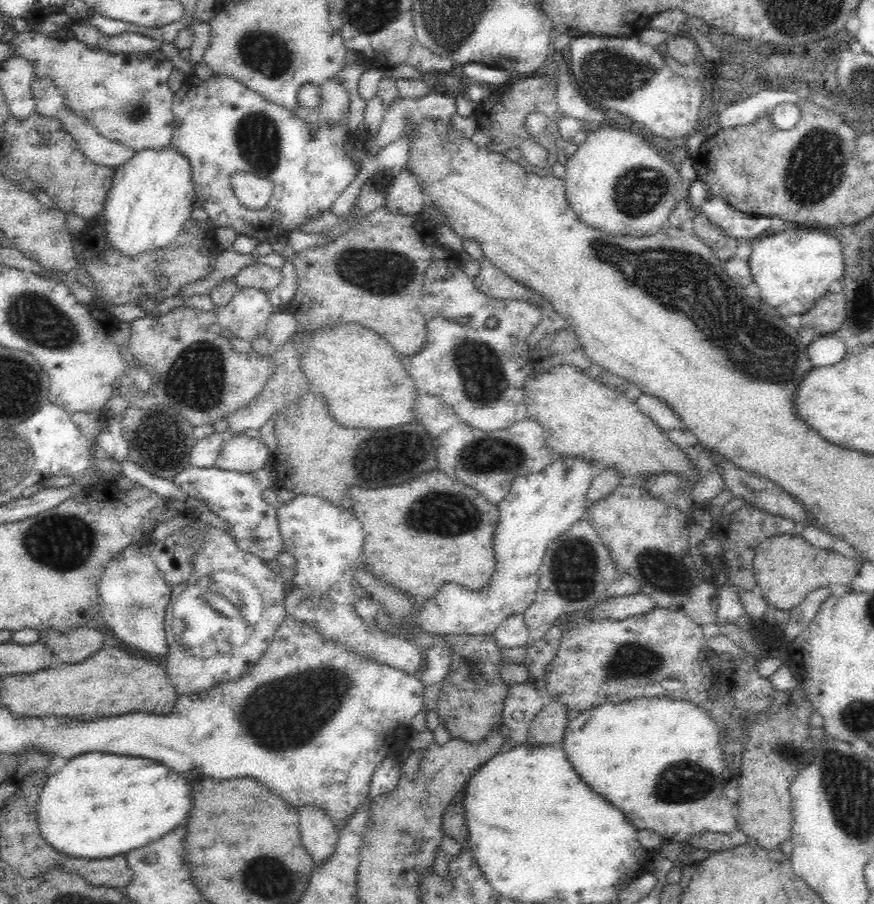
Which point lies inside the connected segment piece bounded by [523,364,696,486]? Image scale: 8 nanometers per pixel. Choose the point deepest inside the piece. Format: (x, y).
(581, 417)

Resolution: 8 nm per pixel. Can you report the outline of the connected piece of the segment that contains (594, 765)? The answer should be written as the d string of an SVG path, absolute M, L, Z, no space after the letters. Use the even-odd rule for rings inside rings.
M642 698L642 700L630 700L624 703L606 703L593 706L588 710L581 711L577 718L568 721L564 738L561 740L564 750L566 751L570 764L574 770L582 776L582 780L586 784L590 784L590 788L598 794L602 794L608 802L612 802L616 808L620 808L626 819L639 830L650 830L662 836L664 840L672 840L678 843L686 844L692 836L704 833L732 833L738 827L737 804L726 800L722 784L722 772L724 772L724 758L722 758L723 750L719 739L719 726L711 717L708 707L694 704L689 700L666 700L666 698Z

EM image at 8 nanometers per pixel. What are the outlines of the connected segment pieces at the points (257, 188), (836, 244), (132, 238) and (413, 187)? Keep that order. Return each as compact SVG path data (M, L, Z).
M234 173L231 176L233 191L241 203L250 210L258 210L268 204L275 184L254 173Z
M814 228L773 230L769 235L751 243L750 272L760 288L760 296L766 304L778 308L784 316L803 315L818 299L829 292L830 285L844 274L845 248L842 239Z
M174 148L135 151L126 164L116 168L112 186L106 195L101 216L106 219L107 247L128 259L167 247L184 230L185 222L197 202L188 159Z
M407 167L392 174L385 193L385 204L394 214L421 213L427 200L421 182Z

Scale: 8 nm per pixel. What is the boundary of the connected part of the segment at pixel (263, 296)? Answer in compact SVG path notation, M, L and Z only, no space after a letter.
M244 287L236 292L232 300L229 300L224 306L214 308L215 328L219 329L227 338L232 336L250 343L258 336L268 339L267 324L269 318L278 310L278 307L269 303L266 291Z

